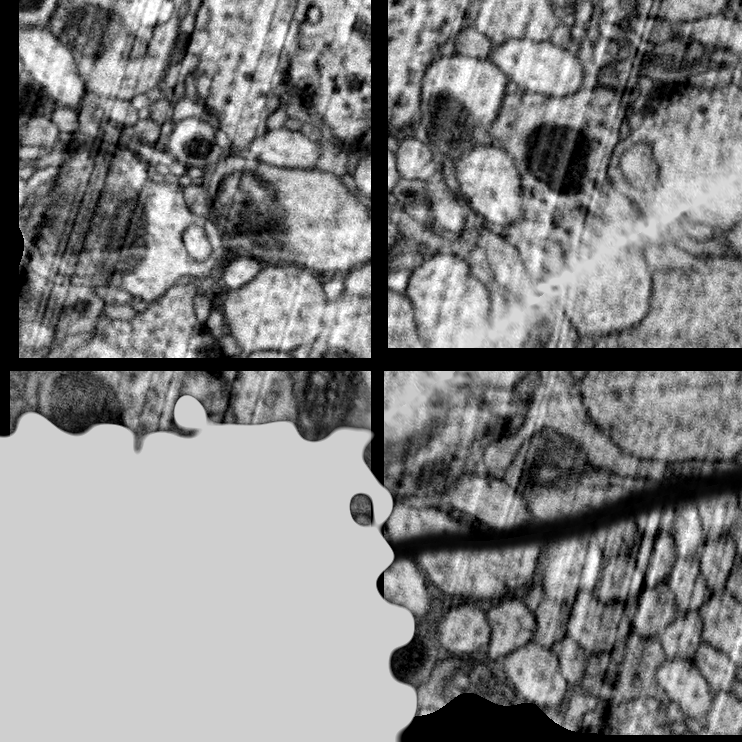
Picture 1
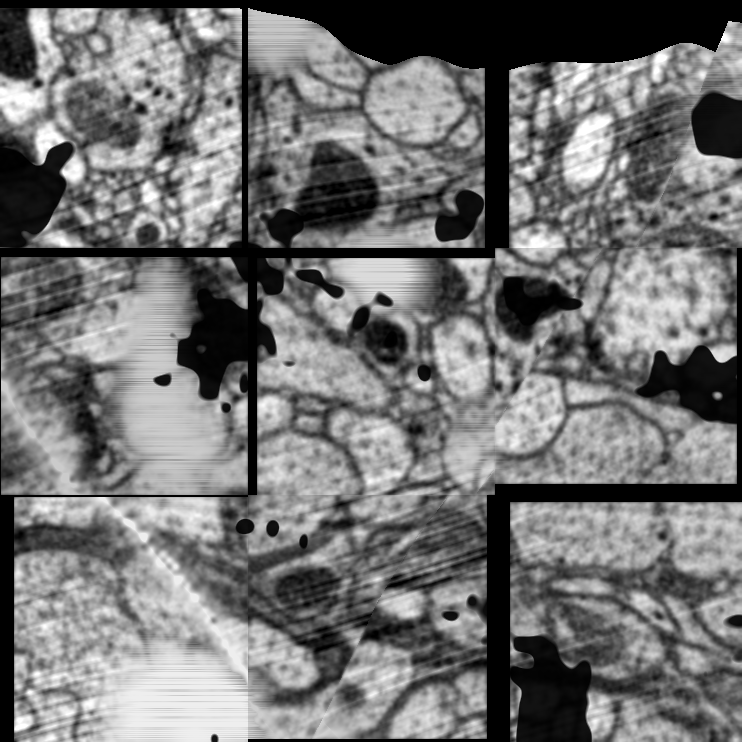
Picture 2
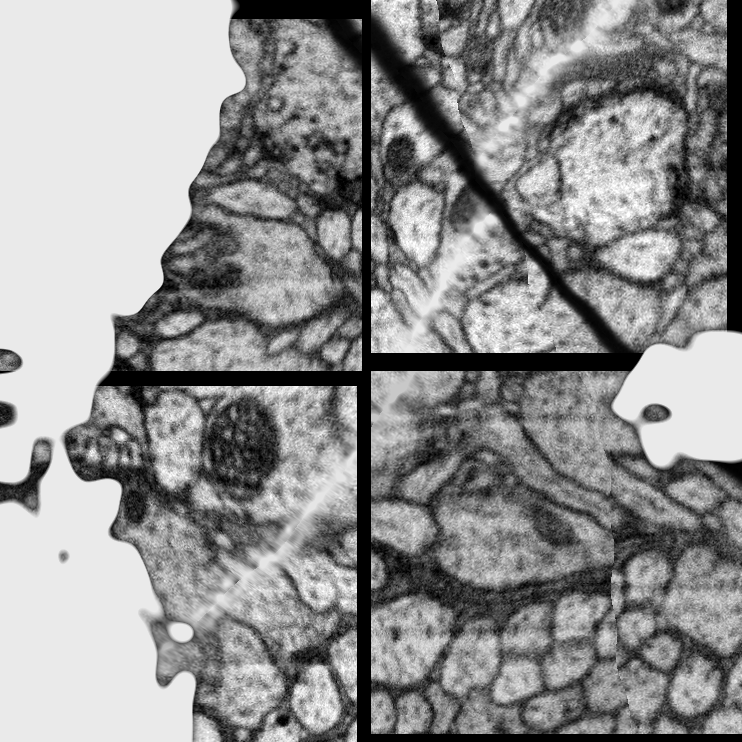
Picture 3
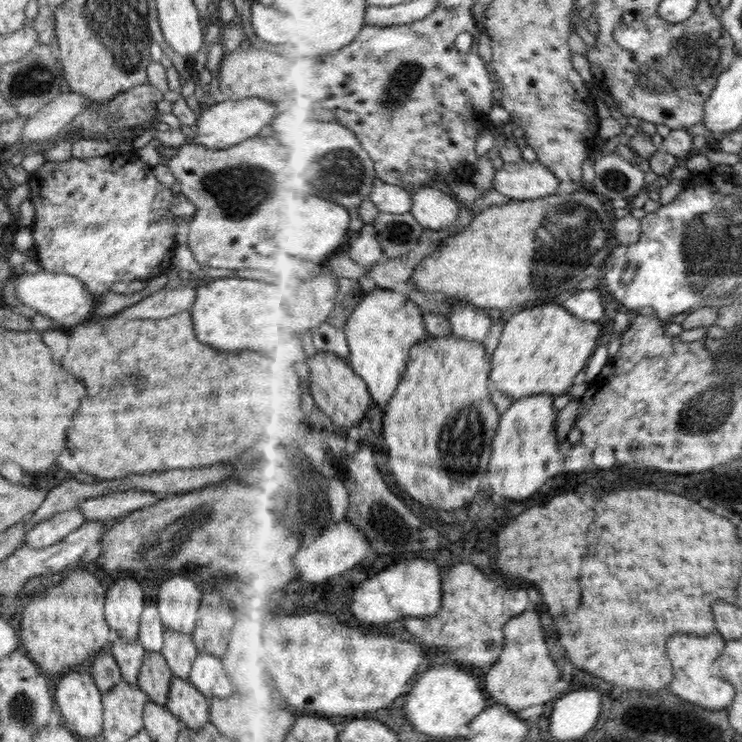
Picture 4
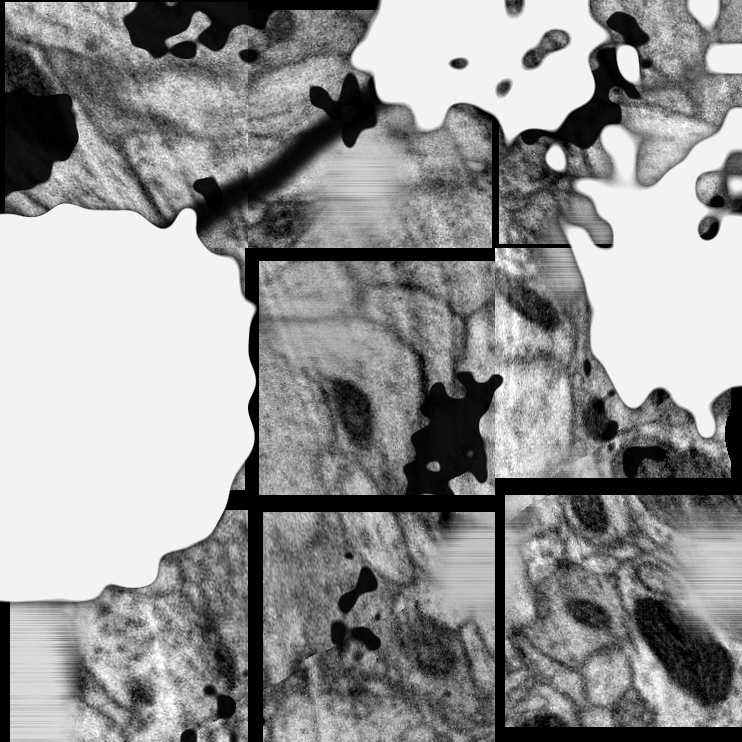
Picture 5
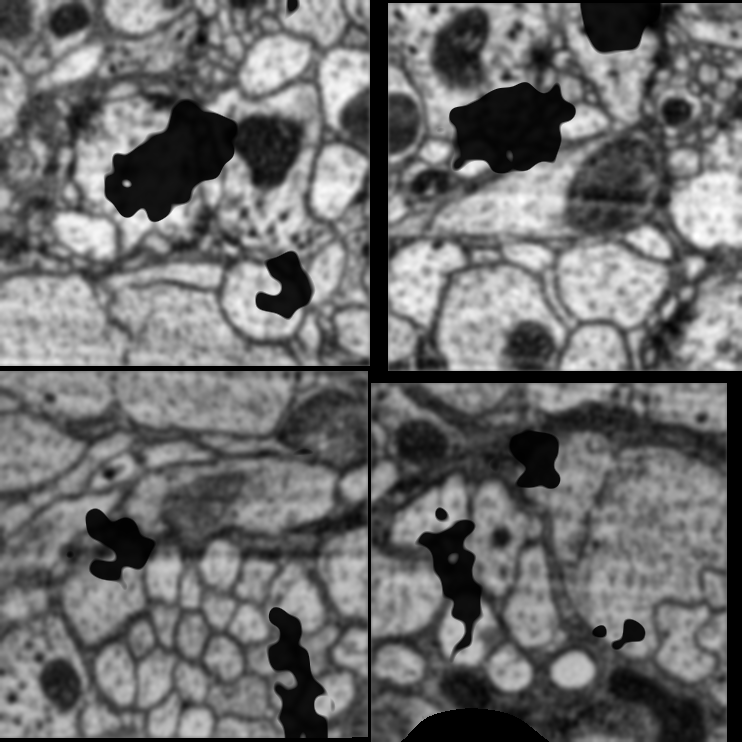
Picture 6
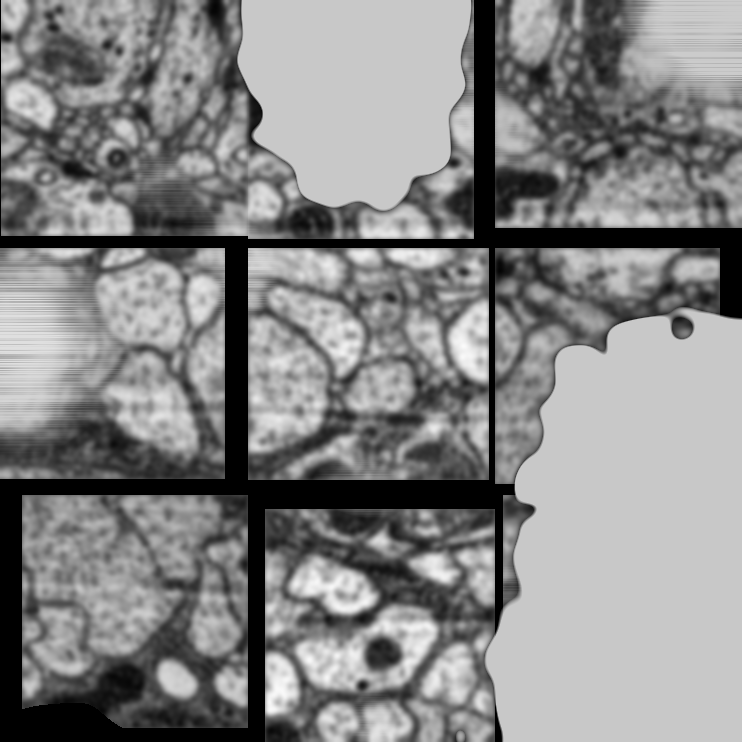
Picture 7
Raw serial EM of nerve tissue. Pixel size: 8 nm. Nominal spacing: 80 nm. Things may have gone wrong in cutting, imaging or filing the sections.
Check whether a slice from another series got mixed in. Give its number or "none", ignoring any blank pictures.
5

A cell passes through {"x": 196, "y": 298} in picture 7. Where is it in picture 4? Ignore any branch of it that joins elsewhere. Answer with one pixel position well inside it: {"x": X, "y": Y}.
{"x": 464, "y": 322}

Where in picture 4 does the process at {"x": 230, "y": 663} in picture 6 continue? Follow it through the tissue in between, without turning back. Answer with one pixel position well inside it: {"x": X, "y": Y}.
{"x": 185, "y": 702}

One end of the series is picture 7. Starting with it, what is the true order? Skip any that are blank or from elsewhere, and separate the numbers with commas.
7, 2, 6, 4, 1, 3

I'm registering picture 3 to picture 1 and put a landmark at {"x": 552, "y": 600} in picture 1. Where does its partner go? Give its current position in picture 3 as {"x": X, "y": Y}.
{"x": 446, "y": 702}

